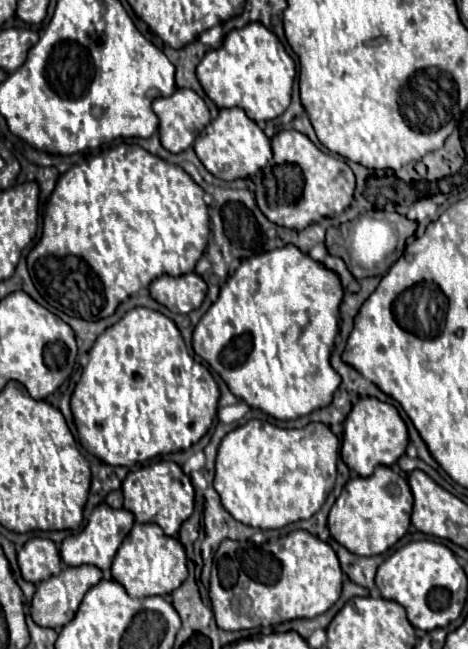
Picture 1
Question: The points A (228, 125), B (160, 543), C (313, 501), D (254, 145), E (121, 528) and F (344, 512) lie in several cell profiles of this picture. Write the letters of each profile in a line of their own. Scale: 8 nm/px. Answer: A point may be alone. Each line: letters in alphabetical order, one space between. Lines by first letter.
A D
B
C
E
F

